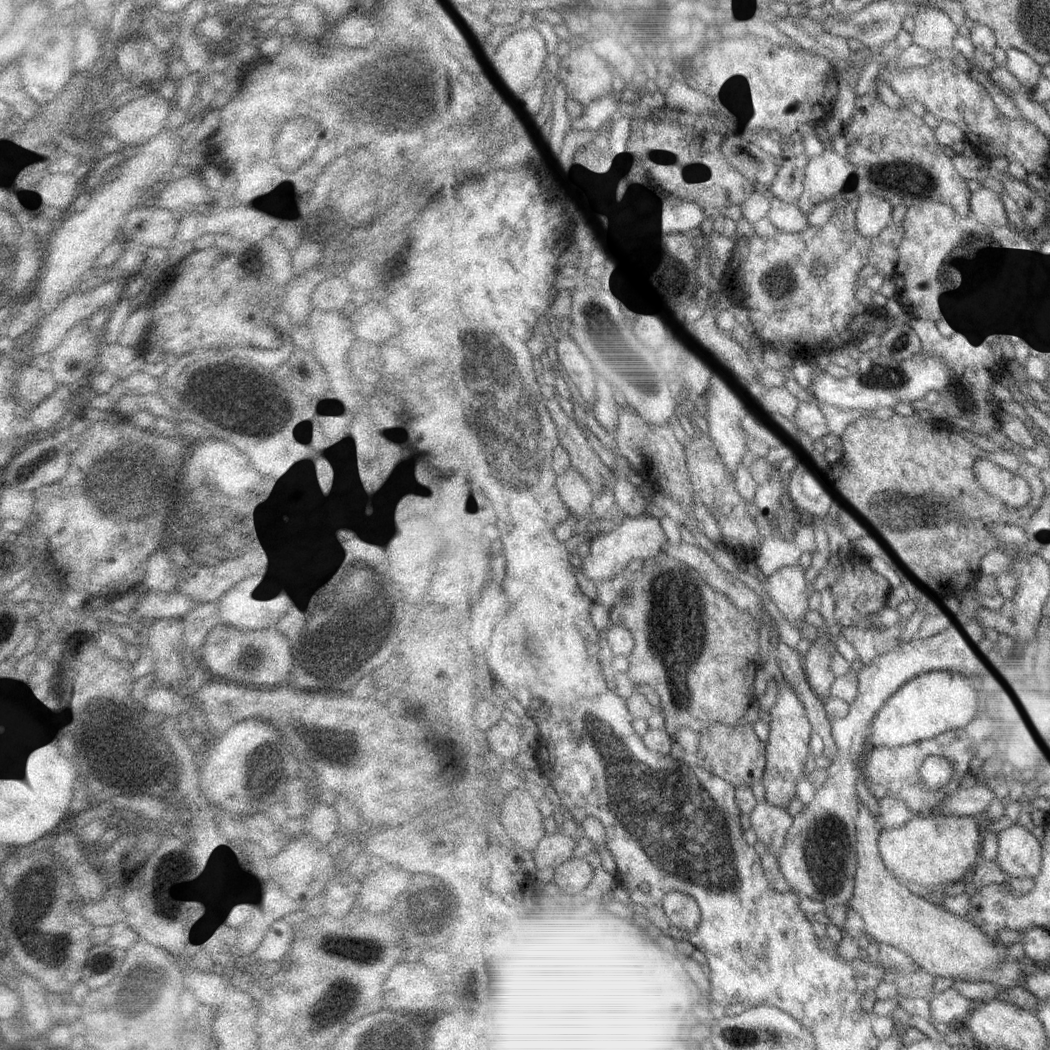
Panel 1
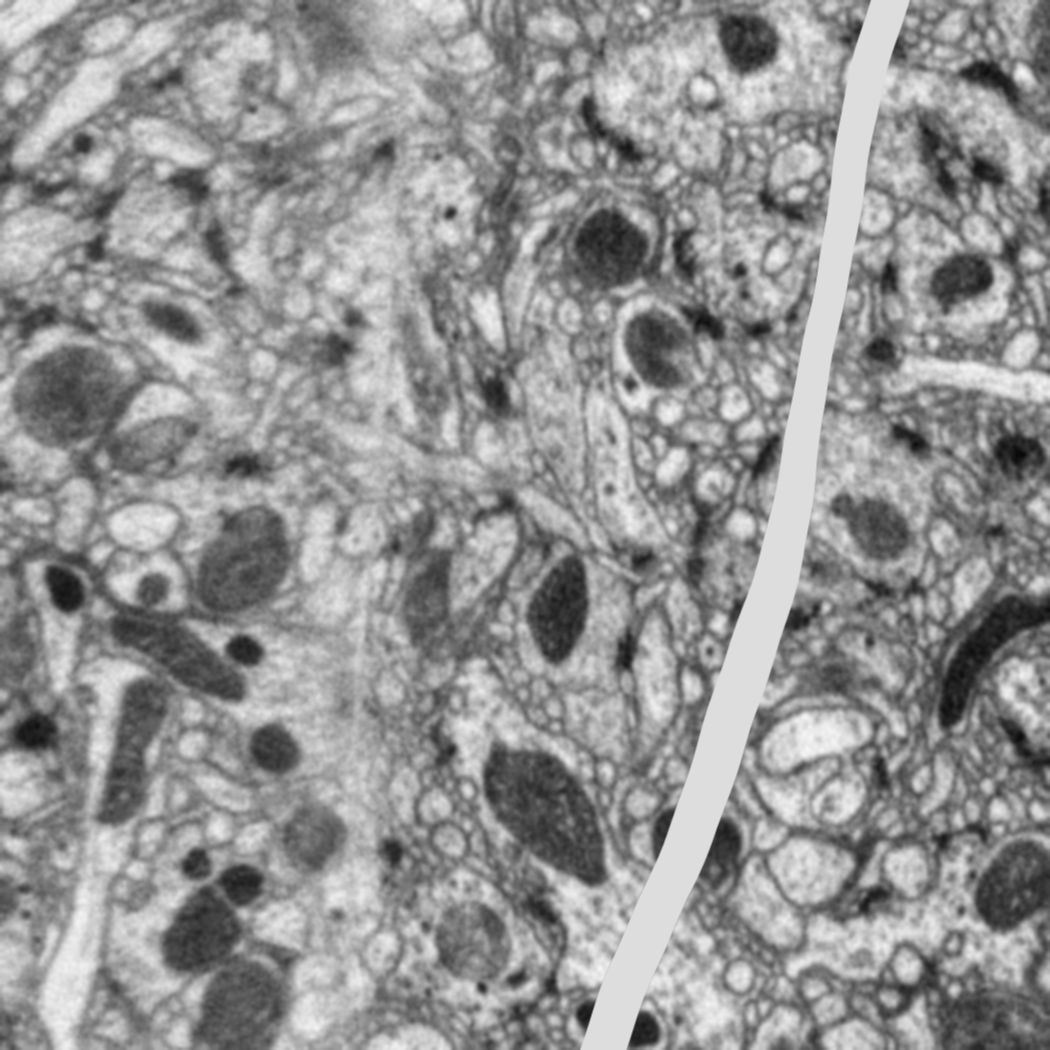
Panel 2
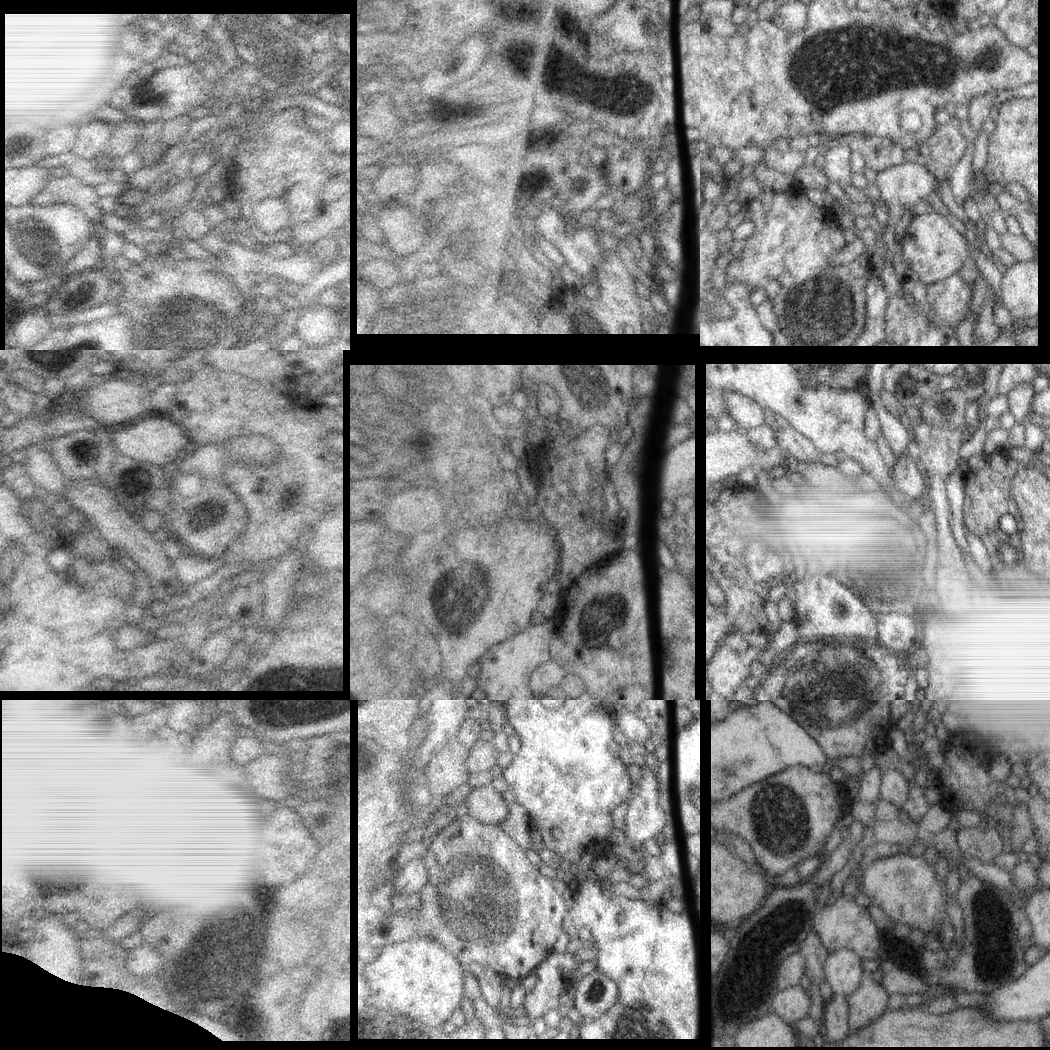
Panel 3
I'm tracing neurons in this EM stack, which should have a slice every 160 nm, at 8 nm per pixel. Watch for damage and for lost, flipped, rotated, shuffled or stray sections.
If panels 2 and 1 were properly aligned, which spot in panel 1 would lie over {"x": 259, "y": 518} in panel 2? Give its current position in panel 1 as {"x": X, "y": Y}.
{"x": 346, "y": 580}

